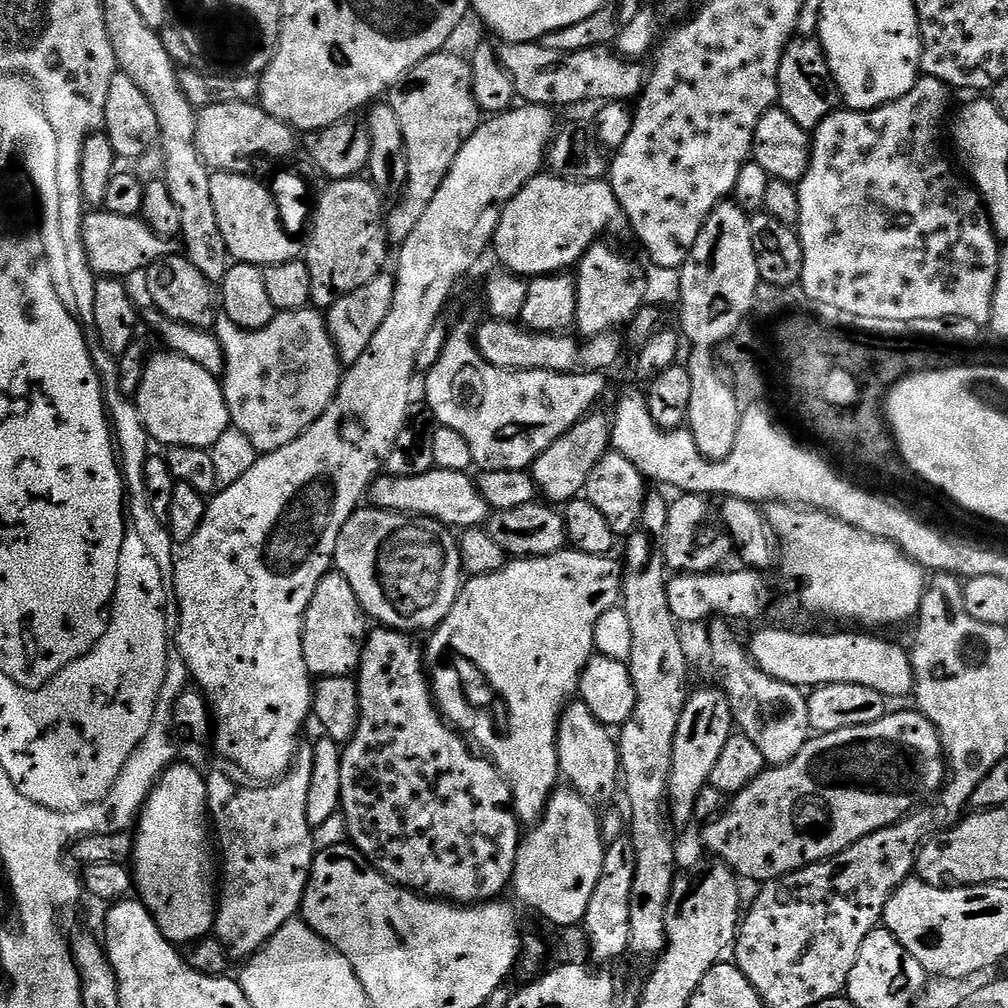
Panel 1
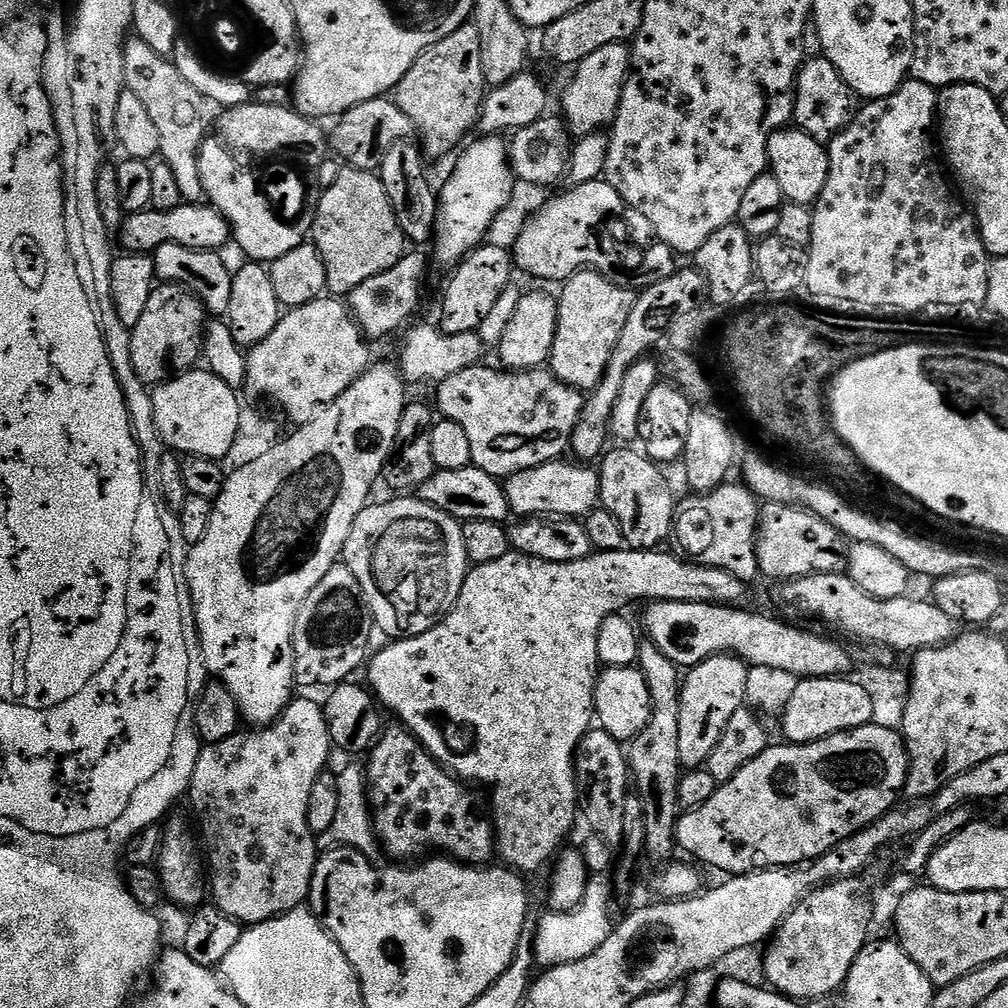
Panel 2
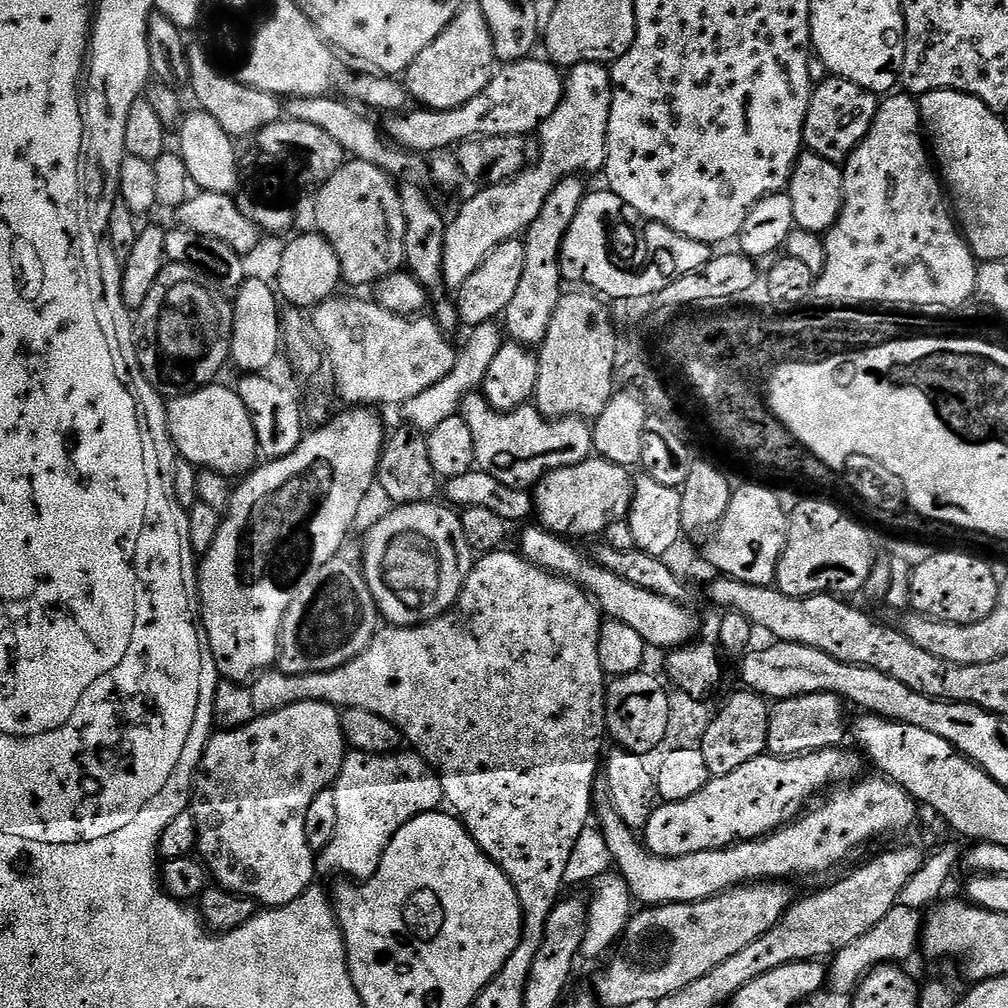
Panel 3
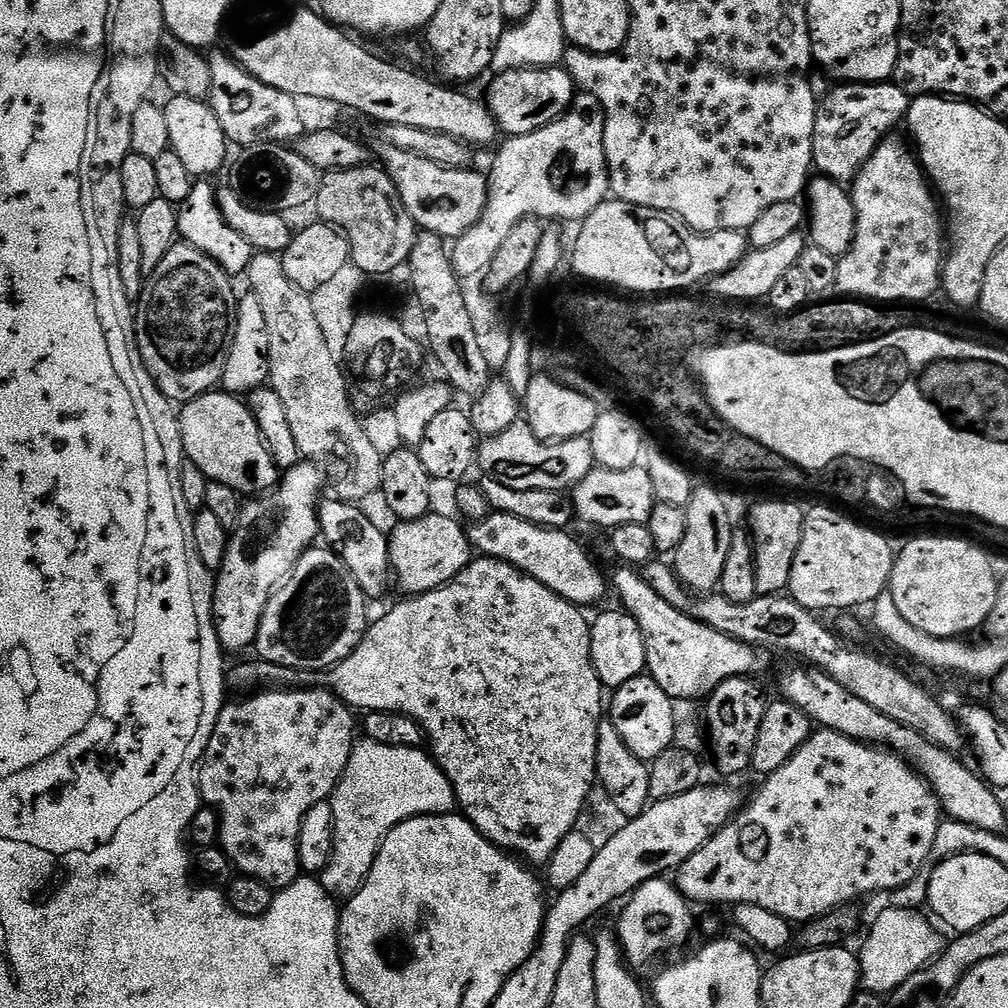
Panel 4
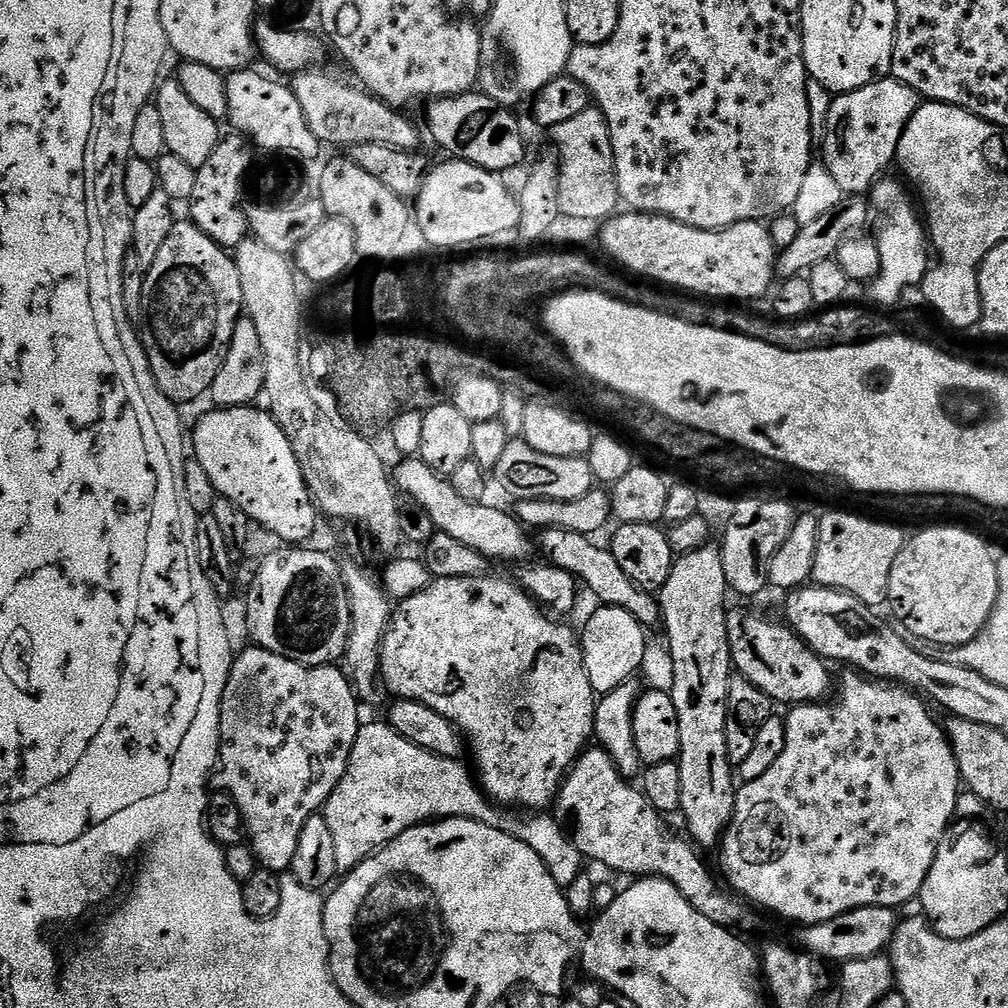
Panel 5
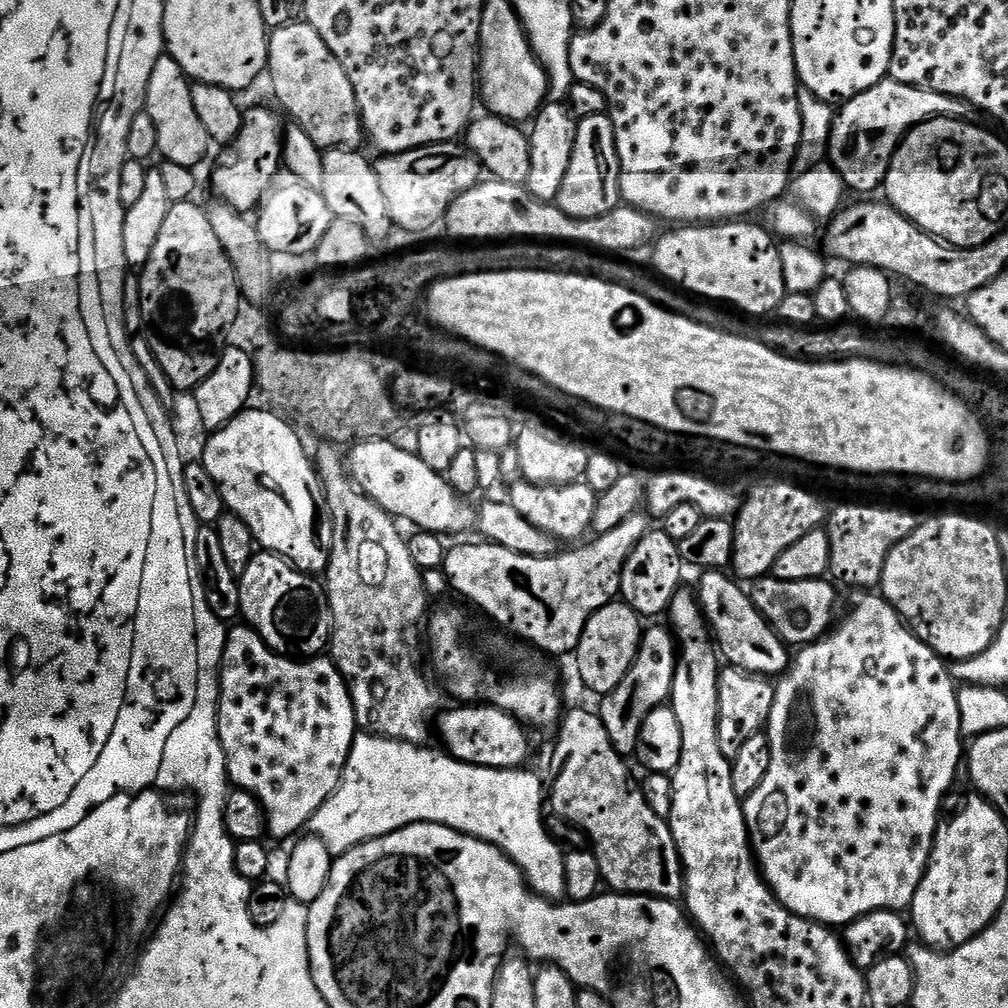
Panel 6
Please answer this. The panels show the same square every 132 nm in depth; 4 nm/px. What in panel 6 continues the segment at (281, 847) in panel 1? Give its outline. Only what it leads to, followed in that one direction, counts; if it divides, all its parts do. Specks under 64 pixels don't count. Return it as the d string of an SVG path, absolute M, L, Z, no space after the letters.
M239 627L229 631L220 665L217 730L228 758L229 781L260 800L268 819L267 835L284 840L303 833L311 825L318 806L340 784L358 731L352 696L343 674L331 659L285 656L275 652L253 628Z

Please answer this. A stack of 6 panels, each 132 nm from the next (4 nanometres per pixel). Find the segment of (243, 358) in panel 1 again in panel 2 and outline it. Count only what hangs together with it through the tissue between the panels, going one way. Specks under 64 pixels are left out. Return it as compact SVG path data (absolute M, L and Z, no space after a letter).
M325 294L319 300L306 302L306 306L285 311L278 326L274 326L274 334L251 348L247 353L247 391L273 400L293 420L293 425L309 424L326 406L335 402L360 375L368 371L374 360L368 347L369 341L353 320L347 303L343 299Z

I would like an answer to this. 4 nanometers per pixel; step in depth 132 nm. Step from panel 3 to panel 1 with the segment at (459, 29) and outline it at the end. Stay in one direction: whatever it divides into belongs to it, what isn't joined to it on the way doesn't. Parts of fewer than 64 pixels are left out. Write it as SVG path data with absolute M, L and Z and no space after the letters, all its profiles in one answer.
M438 51L418 62L418 66L411 68L386 94L386 102L402 125L402 138L406 138L408 181L393 203L397 204L393 208L391 205L386 216L388 238L396 246L410 238L426 206L430 206L434 194L438 194L438 186L442 186L450 174L458 150L462 150L464 141L482 123L482 113L472 89L471 63L448 51Z

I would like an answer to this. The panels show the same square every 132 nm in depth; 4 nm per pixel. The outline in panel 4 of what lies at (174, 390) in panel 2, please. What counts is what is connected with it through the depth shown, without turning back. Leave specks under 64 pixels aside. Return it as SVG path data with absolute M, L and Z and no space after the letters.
M213 390L189 400L179 409L178 419L186 459L194 462L211 483L230 486L230 490L244 498L255 498L276 487L276 463L243 399L223 390Z

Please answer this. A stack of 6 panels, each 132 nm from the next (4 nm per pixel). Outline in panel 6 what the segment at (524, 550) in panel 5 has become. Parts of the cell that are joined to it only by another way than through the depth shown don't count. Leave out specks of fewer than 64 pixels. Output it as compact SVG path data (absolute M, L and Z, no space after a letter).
M391 439L362 440L351 445L350 452L352 457L349 455L346 463L352 479L393 518L409 520L421 532L445 534L467 530L470 524L469 501L455 492L441 473L430 470L416 453L394 446Z

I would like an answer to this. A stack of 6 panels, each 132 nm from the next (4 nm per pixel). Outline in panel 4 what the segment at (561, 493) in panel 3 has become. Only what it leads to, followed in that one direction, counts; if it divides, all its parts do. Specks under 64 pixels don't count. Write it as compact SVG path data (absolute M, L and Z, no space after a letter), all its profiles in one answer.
M642 466L626 470L593 467L592 472L586 474L586 478L582 478L582 482L571 489L570 499L579 519L581 516L586 523L605 530L617 528L626 522L647 524L658 503L654 494L654 482L650 482L650 474Z

